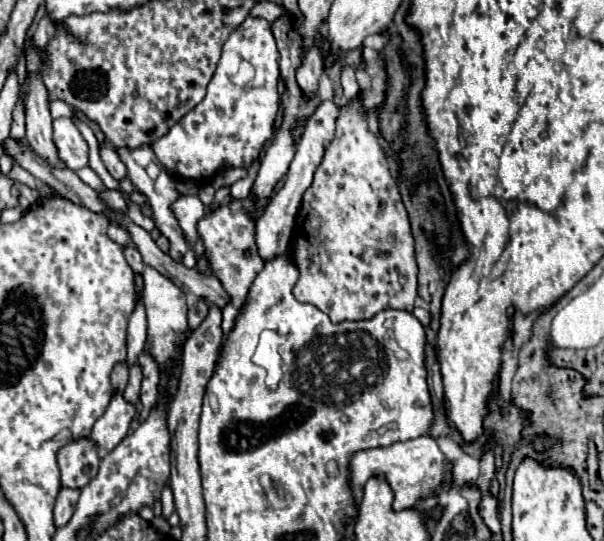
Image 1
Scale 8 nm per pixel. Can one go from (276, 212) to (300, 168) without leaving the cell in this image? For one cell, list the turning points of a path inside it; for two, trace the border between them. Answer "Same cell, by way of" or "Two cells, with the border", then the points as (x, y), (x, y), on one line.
Same cell, by way of (289, 190)

